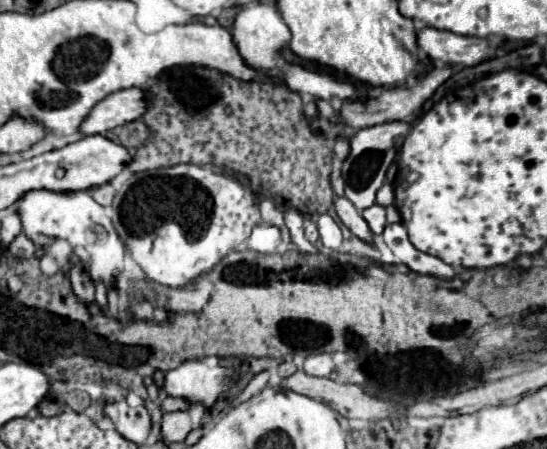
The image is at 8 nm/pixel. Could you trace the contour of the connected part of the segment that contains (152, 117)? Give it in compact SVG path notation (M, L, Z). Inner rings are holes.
M205 66L191 68L171 68L163 72L149 88L149 110L143 116L143 122L153 130L153 136L137 148L139 152L133 156L129 168L133 172L153 170L161 166L175 164L195 164L205 166L213 164L217 168L235 170L251 180L253 188L261 186L261 196L273 200L275 208L287 212L289 208L297 208L303 214L325 214L333 204L333 190L329 184L331 174L331 158L333 152L327 146L327 140L321 134L311 130L311 120L317 116L315 102L303 106L303 100L293 90L287 90L283 82L267 82L267 80L251 80L243 82L229 74L223 74ZM279 158L287 158L287 164L279 166Z

